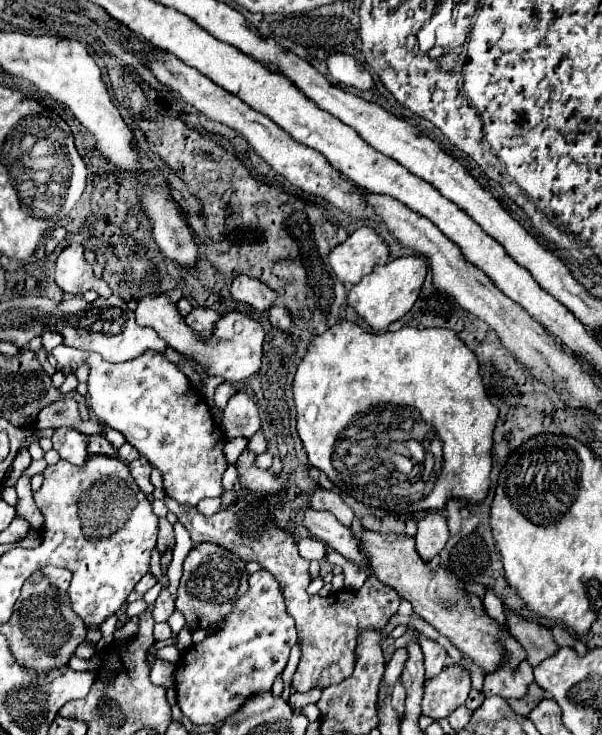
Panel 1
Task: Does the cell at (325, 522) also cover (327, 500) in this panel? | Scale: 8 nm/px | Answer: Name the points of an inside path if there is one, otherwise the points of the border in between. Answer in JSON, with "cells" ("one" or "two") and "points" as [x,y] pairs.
{"cells":"two","points":[[311,506],[315,510],[326,510],[332,513],[344,527],[350,528]]}

